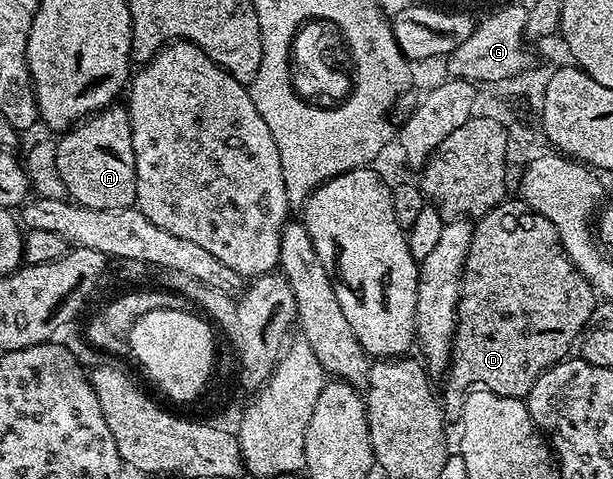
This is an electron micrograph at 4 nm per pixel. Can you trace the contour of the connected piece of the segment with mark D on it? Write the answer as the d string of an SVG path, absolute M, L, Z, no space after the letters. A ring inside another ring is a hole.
M504 200L493 207L488 214L484 214L482 218L474 223L471 231L471 243L465 260L463 283L459 293L459 321L455 324L455 349L451 355L451 364L445 371L447 383L444 384L443 390L441 386L441 405L444 415L448 419L462 419L465 400L468 394L476 388L482 388L493 392L497 396L505 396L506 398L526 399L528 392L533 388L533 384L537 384L539 377L550 366L554 366L556 362L562 362L564 358L572 353L573 347L580 341L584 331L588 329L597 305L595 289L589 284L589 280L585 280L583 273L569 260L569 256L559 239L557 228L553 228L553 224L549 220L545 220L545 216L541 216L541 212L534 210L528 202L522 200L511 201Z

